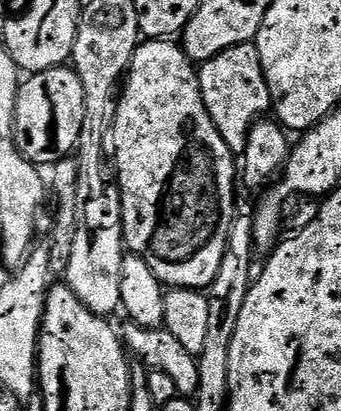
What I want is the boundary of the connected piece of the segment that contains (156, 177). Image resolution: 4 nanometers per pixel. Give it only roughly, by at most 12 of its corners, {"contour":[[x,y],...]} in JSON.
{"contour":[[136,47],[110,142],[123,241],[164,288],[211,286],[237,155],[196,64]]}

